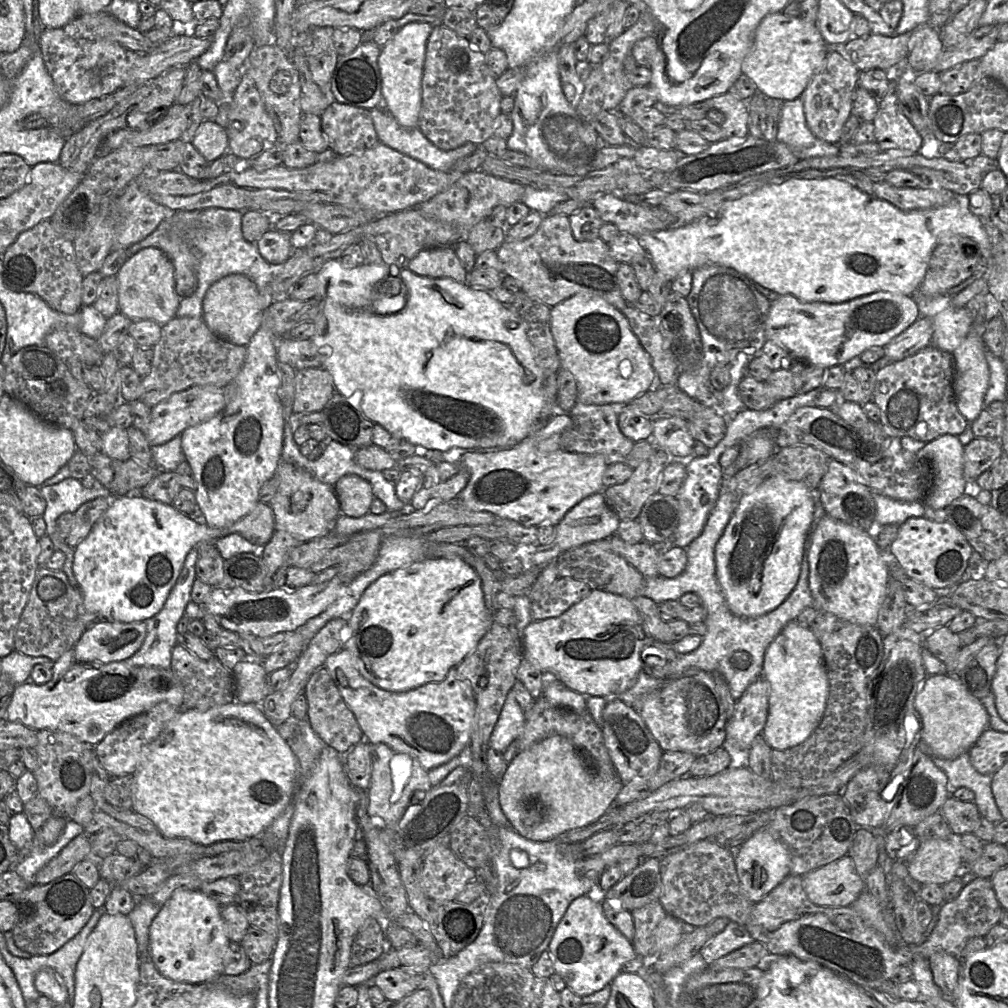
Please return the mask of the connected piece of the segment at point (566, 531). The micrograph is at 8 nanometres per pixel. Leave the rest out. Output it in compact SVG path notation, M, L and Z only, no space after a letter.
M604 492L592 494L580 501L564 516L556 526L556 536L552 542L546 545L516 545L516 557L521 559L521 553L528 552L531 554L532 565L544 567L555 561L562 552L568 549L607 539L616 534L620 521L616 513L606 503Z

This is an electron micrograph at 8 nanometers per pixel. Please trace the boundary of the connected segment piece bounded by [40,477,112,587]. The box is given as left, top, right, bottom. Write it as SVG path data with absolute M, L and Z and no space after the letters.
M73 477L66 478L53 485L42 485L40 492L46 502L46 508L42 515L46 523L46 535L51 538L55 548L65 554L62 570L70 584L77 587L77 582L72 574L74 548L69 546L66 539L59 535L56 520L63 513L75 513L82 504L98 497L109 497L112 493L105 487L87 489L80 480Z

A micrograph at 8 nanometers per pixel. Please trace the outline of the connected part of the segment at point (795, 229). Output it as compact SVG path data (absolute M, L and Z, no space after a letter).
M833 177L789 178L782 183L766 184L750 194L725 201L715 216L703 217L693 223L677 225L664 230L642 234L637 238L639 243L647 251L655 271L662 273L665 279L668 278L670 281L682 271L693 271L695 268L706 265L722 265L734 268L754 283L777 293L779 296L791 295L804 302L842 303L878 291L911 295L918 290L928 268L932 251L939 239L944 235L960 234L971 237L978 242L983 257L988 259L991 256L991 243L981 220L978 215L973 214L969 210L969 196L966 194L955 194L955 198L956 201L945 206L904 211L888 201L878 198L875 195L867 194L846 181Z

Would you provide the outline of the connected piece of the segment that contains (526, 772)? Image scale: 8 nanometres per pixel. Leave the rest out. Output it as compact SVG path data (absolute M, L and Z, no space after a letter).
M547 737L518 753L499 781L499 801L511 827L526 839L545 842L598 820L622 789L617 773L599 774L567 738Z

